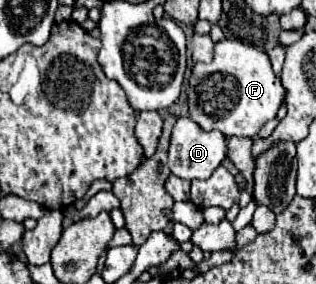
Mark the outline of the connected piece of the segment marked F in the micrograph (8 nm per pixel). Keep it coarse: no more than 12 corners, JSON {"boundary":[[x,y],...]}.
{"boundary":[[239,39],[195,63],[189,117],[255,137],[287,89],[269,55]]}

